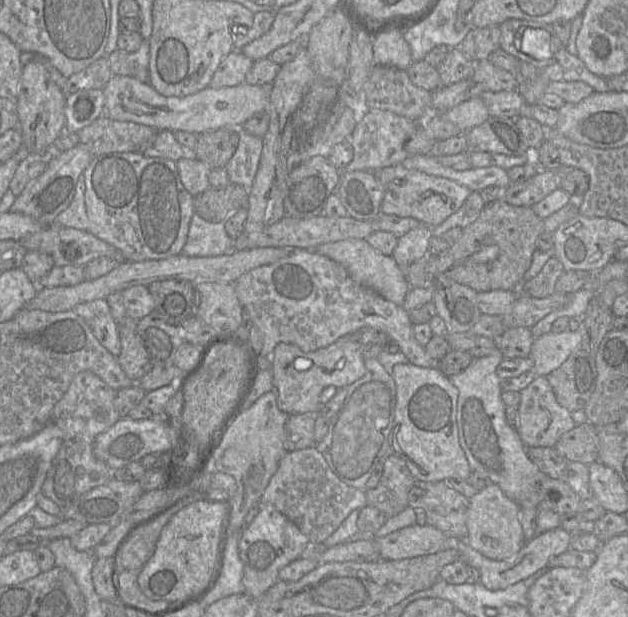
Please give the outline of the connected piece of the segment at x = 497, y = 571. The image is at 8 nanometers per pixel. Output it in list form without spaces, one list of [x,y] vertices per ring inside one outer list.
[[[558,527],[546,532],[537,533],[531,540],[525,542],[519,552],[506,560],[492,560],[480,552],[474,550],[466,541],[452,541],[452,547],[456,548],[462,555],[462,559],[469,565],[475,567],[480,573],[480,582],[489,590],[503,590],[522,580],[527,579],[560,554],[568,551],[571,547],[571,534],[563,528]]]

